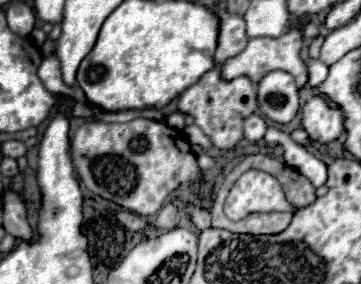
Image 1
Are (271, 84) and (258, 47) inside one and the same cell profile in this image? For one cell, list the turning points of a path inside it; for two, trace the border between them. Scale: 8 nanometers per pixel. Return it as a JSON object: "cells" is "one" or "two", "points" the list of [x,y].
{"cells":"two","points":[[258,85],[263,76],[266,76],[269,72],[284,70],[293,76],[298,91],[302,93]]}

